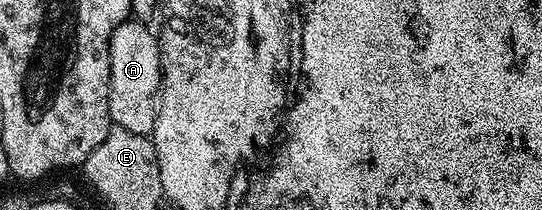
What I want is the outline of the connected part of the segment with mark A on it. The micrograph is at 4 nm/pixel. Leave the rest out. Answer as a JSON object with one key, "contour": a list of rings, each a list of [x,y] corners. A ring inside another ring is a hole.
{"contour":[[[141,19],[123,22],[109,40],[111,79],[109,80],[109,120],[118,129],[152,134],[157,99],[161,91],[161,46]]]}

